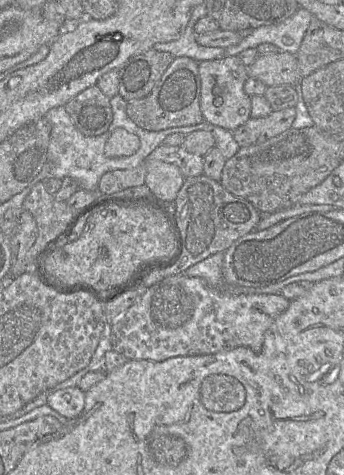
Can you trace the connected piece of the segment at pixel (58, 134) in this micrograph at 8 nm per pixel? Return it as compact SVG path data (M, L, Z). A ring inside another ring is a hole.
M119 94L110 98L110 104L113 111L113 120L109 130L100 136L85 136L74 125L71 117L65 109L65 106L57 106L50 109L45 117L51 124L50 142L47 151L47 162L50 165L51 177L63 179L71 177L75 179L80 189L89 191L98 191L100 178L112 170L128 170L143 164L150 153L162 144L164 139L174 133L187 135L198 130L206 130L212 133L215 139L215 146L220 150L225 159L233 157L240 148L234 140L232 132L203 120L199 124L191 126L173 127L160 131L148 131L136 125L126 113L127 101ZM124 128L130 133L136 134L140 139L140 147L137 152L131 156L109 158L104 153L105 144L112 130Z

